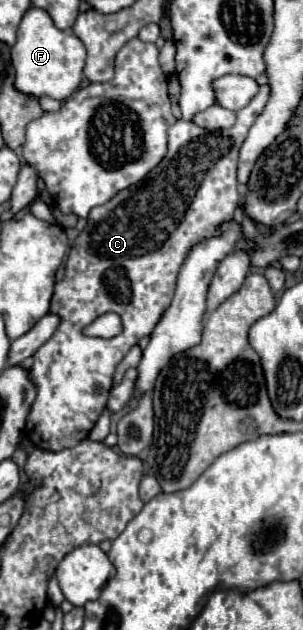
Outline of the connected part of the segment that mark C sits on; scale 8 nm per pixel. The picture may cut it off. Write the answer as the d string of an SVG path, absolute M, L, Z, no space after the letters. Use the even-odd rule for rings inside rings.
M260 86L260 92L252 98L252 102L236 114L236 124L228 130L206 130L196 126L194 122L178 120L168 130L168 154L164 160L138 184L128 190L120 190L112 200L104 206L92 208L88 214L86 228L78 234L68 260L66 260L66 276L54 288L50 310L62 318L58 330L52 338L40 346L34 354L32 380L38 384L38 394L32 404L32 410L26 420L26 436L34 446L50 452L60 452L64 448L72 448L78 442L86 440L90 430L94 428L98 416L106 408L106 400L112 388L112 378L118 362L126 356L126 352L140 342L140 338L148 336L154 326L160 322L164 310L170 306L178 270L188 254L188 250L210 236L218 236L218 226L228 222L238 208L238 182L236 182L236 162L238 150L258 118L264 110L266 100L270 96L270 86ZM106 312L116 312L122 316L124 332L112 340L104 338L88 338L82 330L94 322L98 316ZM94 384L102 386L100 394L94 394Z

